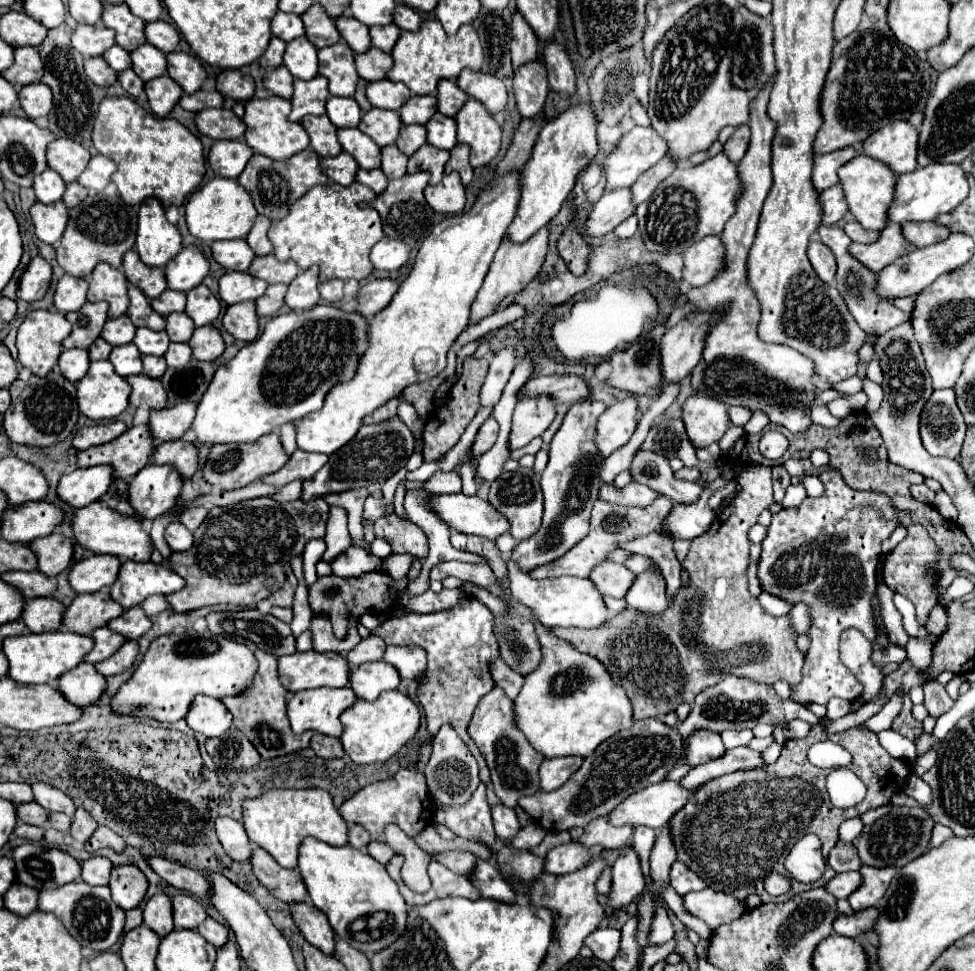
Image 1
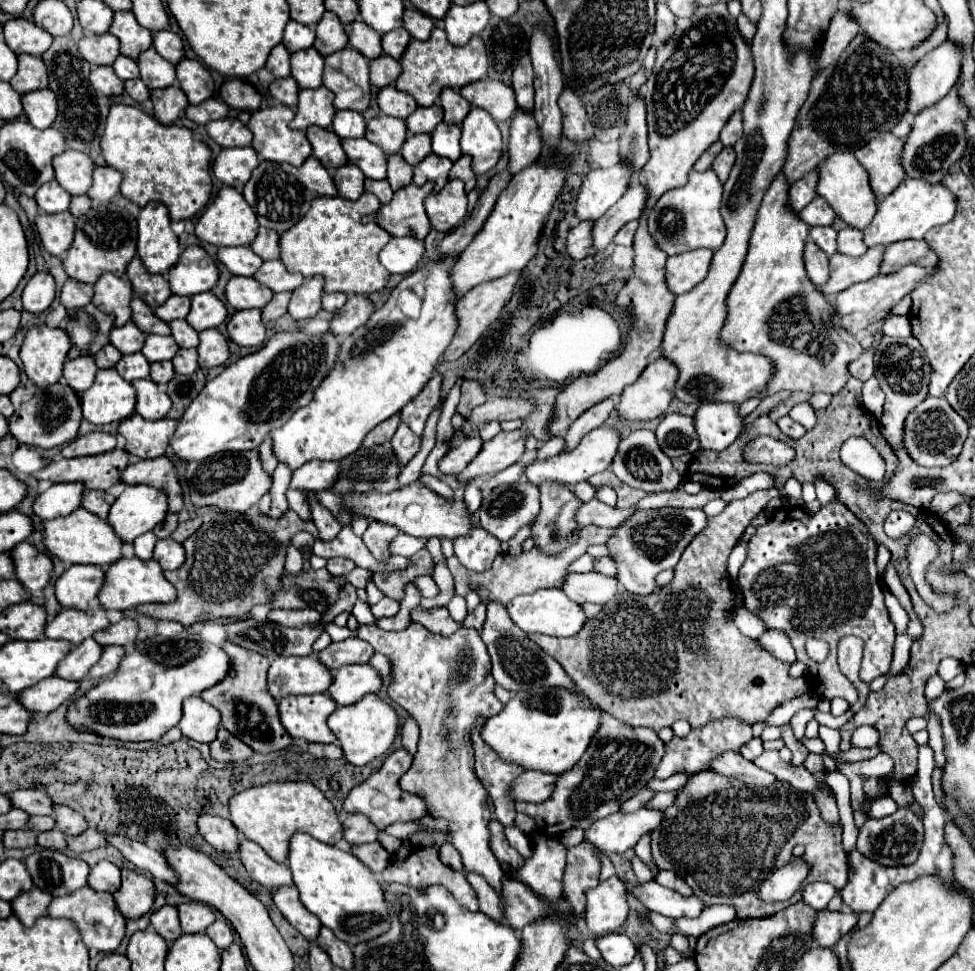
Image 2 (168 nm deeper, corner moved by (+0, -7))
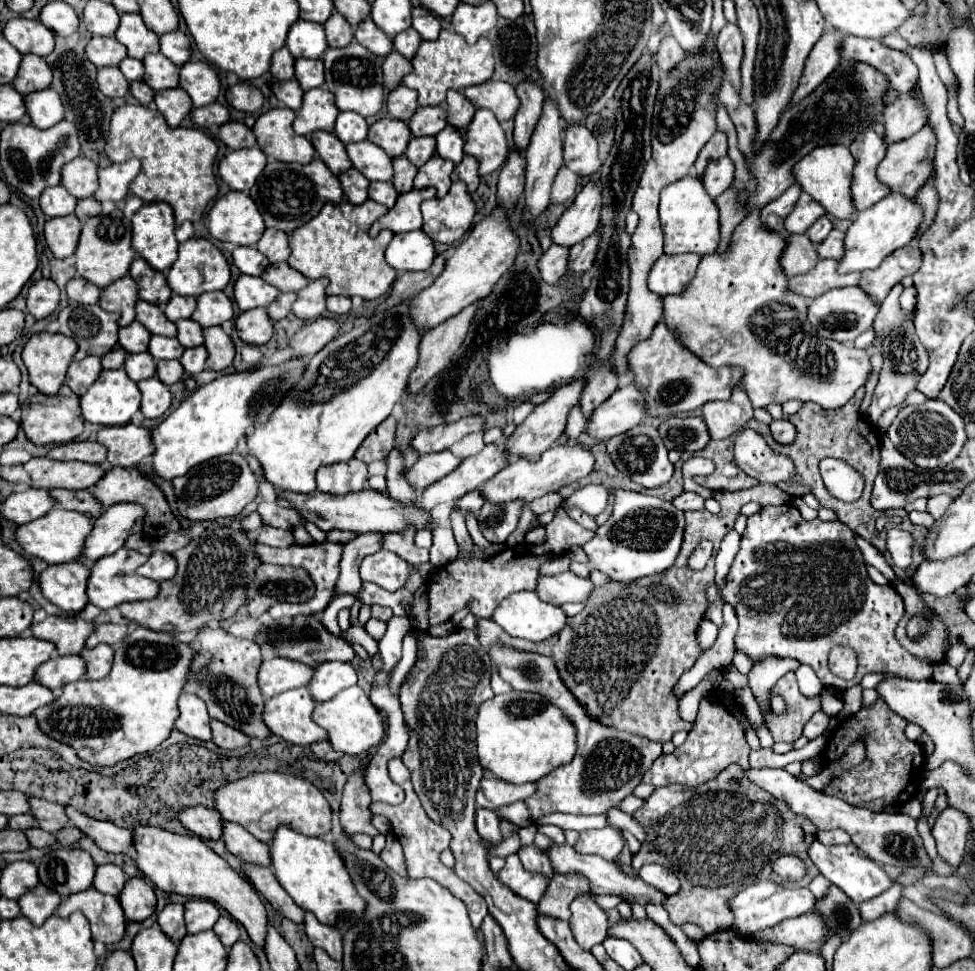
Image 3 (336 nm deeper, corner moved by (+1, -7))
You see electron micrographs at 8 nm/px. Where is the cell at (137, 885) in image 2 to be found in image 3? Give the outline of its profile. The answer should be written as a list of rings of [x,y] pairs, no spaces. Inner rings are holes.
[[[127,878],[123,892],[119,894],[125,918],[141,922],[155,912],[155,892],[145,878]]]

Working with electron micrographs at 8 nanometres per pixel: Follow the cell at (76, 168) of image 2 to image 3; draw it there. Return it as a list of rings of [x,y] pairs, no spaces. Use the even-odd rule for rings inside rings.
[[[77,156],[61,170],[61,184],[75,198],[89,198],[97,188],[97,164],[85,156]]]

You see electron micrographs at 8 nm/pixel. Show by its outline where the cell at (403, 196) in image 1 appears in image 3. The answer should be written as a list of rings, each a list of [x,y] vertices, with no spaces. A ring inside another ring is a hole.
[[[423,188],[423,190],[411,190],[399,194],[395,206],[379,218],[379,224],[395,234],[421,230],[421,202],[425,198],[435,198],[435,188]]]

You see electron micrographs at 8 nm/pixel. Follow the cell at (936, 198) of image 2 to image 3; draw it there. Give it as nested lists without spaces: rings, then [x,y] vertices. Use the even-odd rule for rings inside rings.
[[[893,192],[857,214],[845,236],[845,256],[839,262],[839,272],[865,272],[877,268],[893,250],[911,244],[923,224],[923,208],[915,200]]]

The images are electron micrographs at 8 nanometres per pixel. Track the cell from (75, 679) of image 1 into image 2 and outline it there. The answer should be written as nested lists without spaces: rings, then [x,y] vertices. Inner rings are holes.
[[[48,676],[48,680],[40,680],[40,684],[26,688],[26,692],[18,692],[16,698],[20,700],[20,704],[24,704],[24,708],[32,710],[32,714],[48,714],[64,704],[70,696],[74,696],[76,690],[78,682]]]

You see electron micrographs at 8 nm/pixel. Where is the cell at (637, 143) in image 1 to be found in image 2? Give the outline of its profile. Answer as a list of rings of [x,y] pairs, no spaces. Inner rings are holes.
[[[616,164],[606,170],[590,170],[584,176],[578,192],[574,206],[576,218],[596,222],[600,216],[604,216],[604,212],[622,198],[628,182],[632,180],[632,174],[628,170],[628,164]]]

